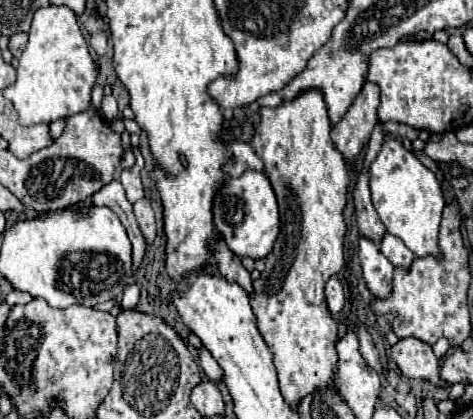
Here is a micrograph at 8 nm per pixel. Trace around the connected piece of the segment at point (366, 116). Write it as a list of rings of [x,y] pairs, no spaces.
[[[366,82],[360,94],[356,96],[354,104],[348,108],[346,116],[340,120],[338,126],[332,128],[334,148],[344,156],[346,164],[350,164],[368,144],[370,134],[378,124],[376,118],[378,102],[380,102],[378,86]]]

